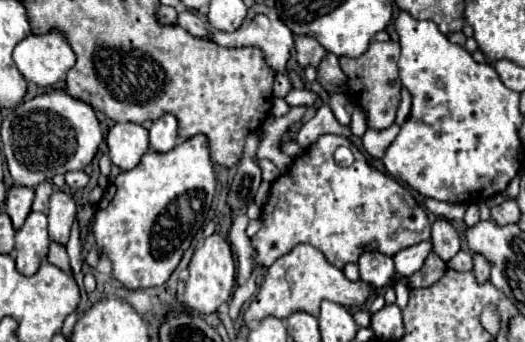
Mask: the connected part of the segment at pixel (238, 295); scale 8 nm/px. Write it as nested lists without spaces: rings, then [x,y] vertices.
[[[266,267],[255,268],[252,272],[251,278],[249,278],[247,283],[242,286],[238,286],[234,291],[229,304],[229,316],[233,320],[238,317],[243,304],[257,293],[258,286],[256,285],[256,277],[258,275],[265,275],[266,272]]]

